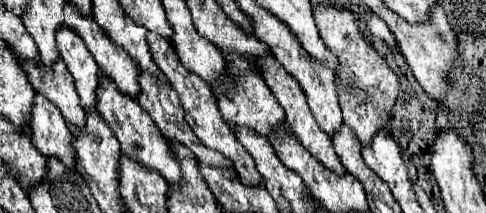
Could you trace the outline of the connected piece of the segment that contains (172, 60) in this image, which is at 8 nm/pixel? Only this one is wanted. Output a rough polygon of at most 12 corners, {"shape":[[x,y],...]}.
{"shape":[[148,32],[154,62],[178,92],[186,122],[208,148],[230,156],[244,186],[264,186],[252,156],[222,118],[204,80],[172,44]]}

